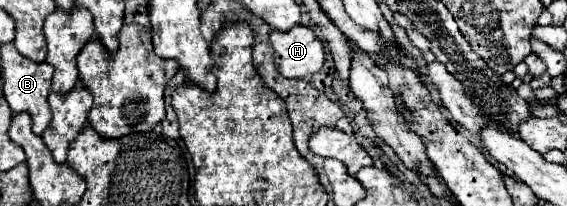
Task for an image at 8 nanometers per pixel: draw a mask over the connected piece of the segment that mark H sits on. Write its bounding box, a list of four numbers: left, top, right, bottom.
[270,25,324,79]

